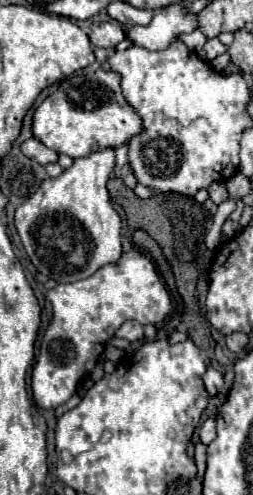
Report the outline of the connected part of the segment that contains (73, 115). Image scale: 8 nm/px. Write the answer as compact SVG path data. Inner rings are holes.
M97 69L95 73L63 79L57 91L51 93L33 115L35 139L73 159L87 157L103 149L119 149L121 145L129 145L129 141L141 133L143 121L123 97L121 75L111 69Z

